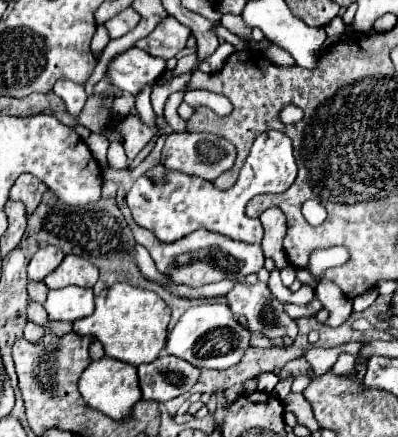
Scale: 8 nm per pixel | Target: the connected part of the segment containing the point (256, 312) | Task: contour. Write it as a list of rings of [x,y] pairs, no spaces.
[[[240,280],[226,298],[234,314],[246,316],[250,332],[260,332],[270,340],[298,334],[296,322],[284,312],[284,306],[262,282],[248,286],[244,280]]]

